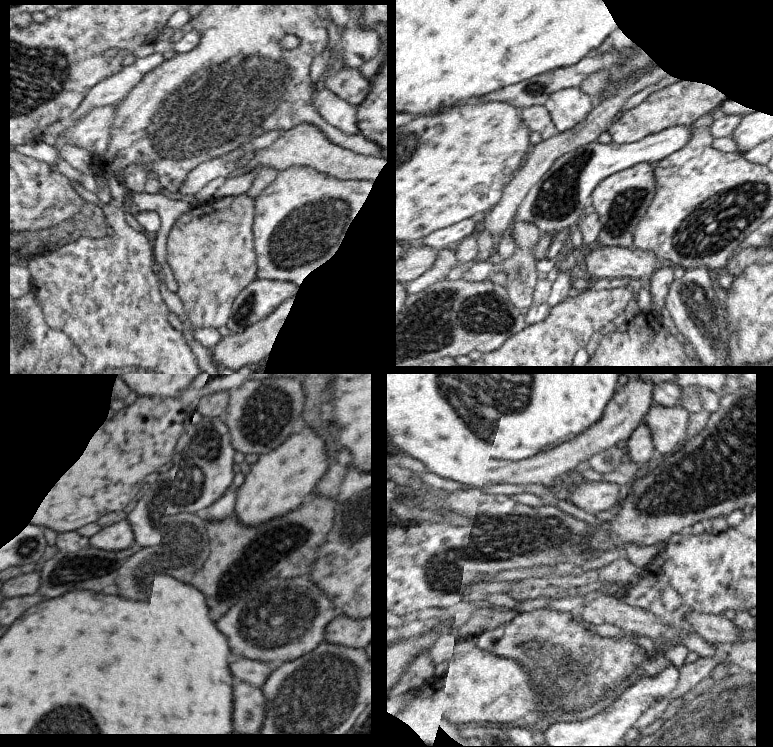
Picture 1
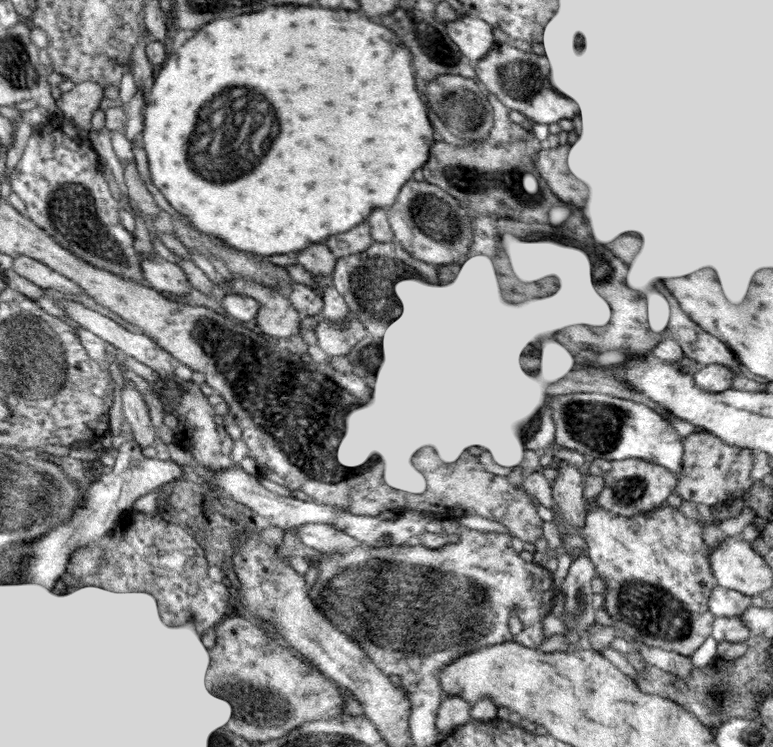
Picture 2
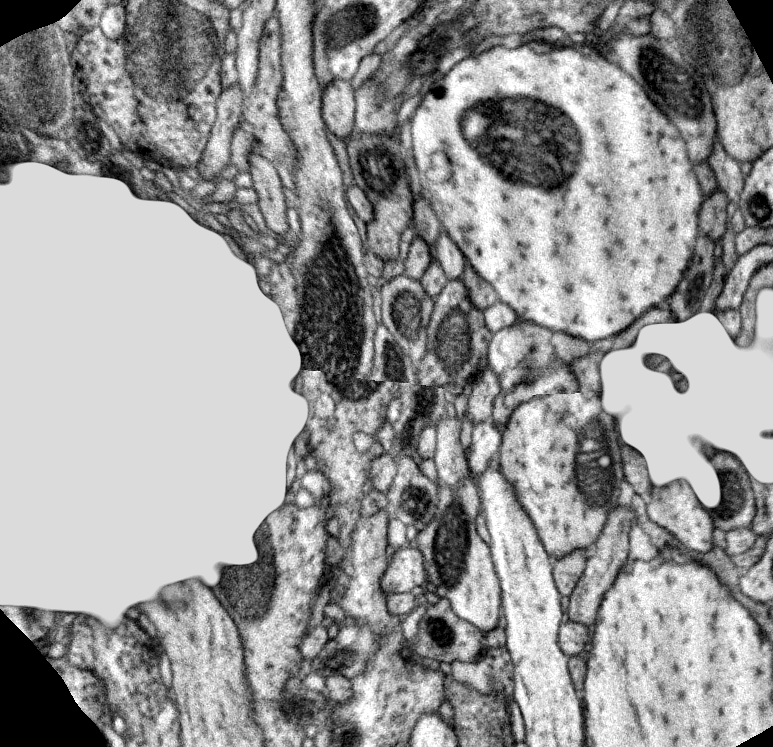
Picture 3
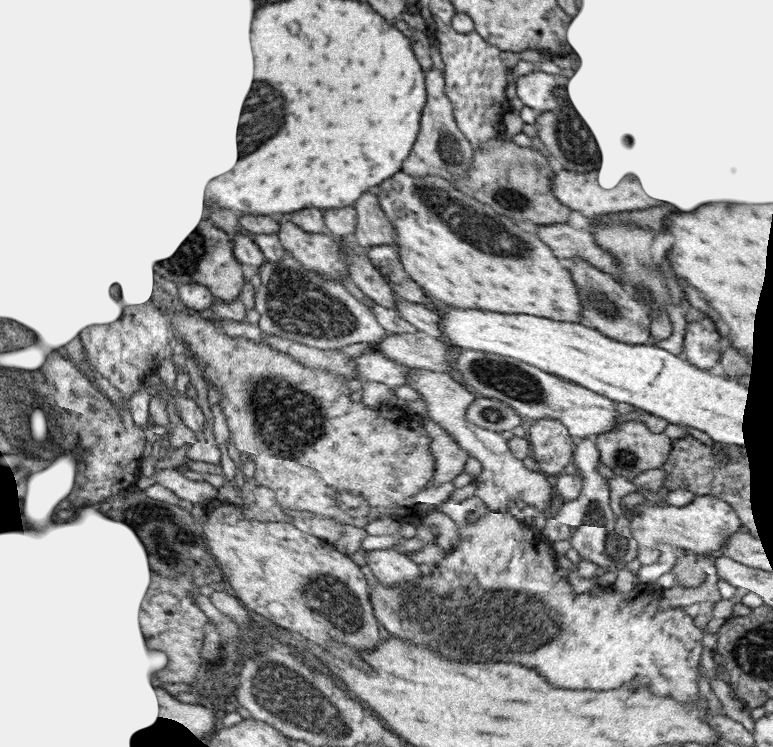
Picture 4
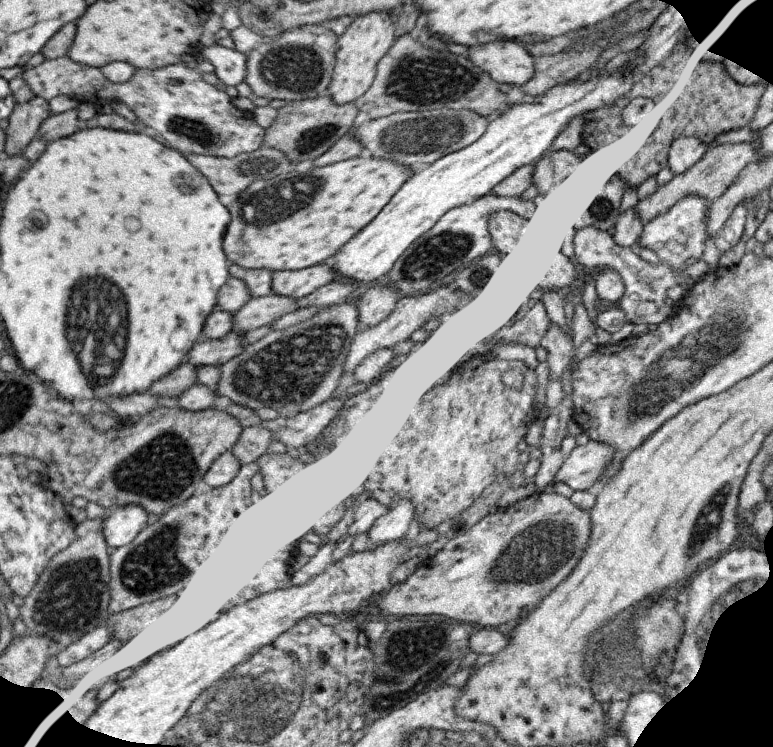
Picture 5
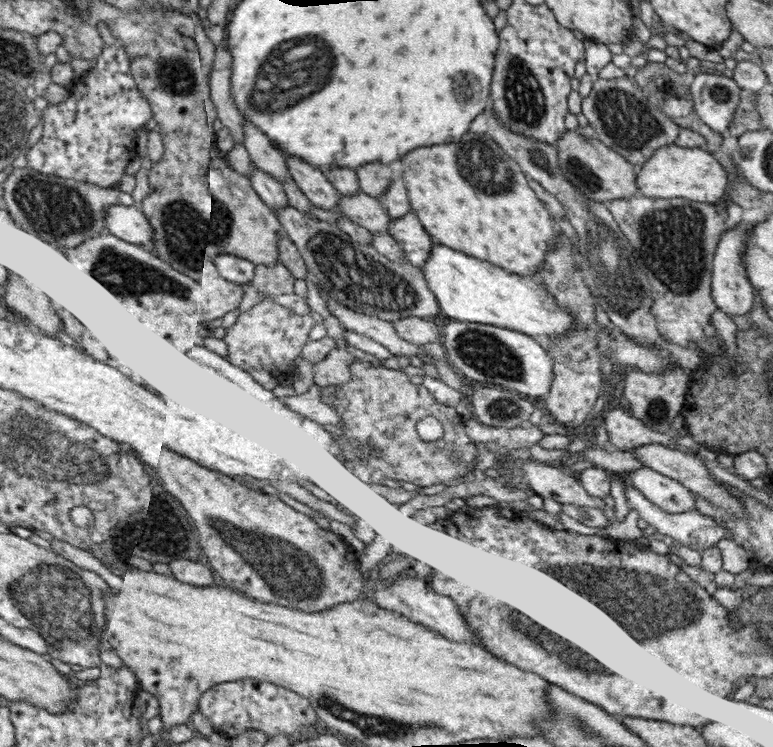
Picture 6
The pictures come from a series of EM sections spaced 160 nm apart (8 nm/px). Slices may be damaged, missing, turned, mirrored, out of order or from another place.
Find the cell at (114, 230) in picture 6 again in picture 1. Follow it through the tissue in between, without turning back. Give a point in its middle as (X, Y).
(593, 496)

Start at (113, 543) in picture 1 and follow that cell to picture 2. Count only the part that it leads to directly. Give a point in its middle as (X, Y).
(473, 37)

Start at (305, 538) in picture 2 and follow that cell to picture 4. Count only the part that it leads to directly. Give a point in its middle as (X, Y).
(388, 568)

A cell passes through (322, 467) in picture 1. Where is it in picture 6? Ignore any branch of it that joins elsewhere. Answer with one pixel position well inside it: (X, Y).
(693, 174)

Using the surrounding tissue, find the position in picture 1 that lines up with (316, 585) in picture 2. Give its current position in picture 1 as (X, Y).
(155, 147)

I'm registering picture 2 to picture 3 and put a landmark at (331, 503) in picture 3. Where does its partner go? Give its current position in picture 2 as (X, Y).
(474, 503)

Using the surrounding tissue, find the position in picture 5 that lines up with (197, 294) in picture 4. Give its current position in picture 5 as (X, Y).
(225, 466)

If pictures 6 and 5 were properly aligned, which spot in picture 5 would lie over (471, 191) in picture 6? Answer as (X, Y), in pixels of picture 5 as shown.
(279, 223)

